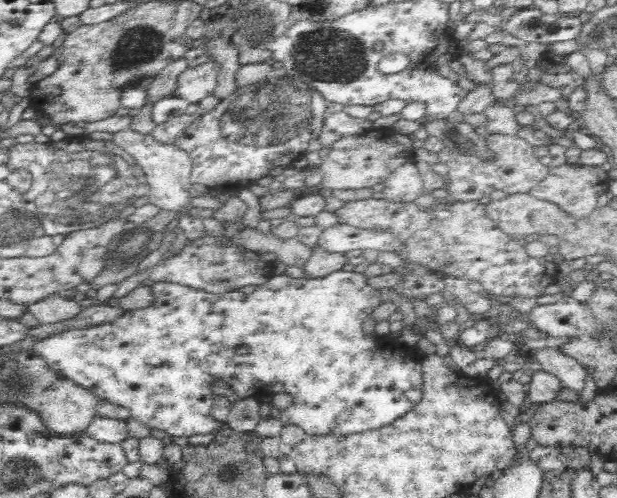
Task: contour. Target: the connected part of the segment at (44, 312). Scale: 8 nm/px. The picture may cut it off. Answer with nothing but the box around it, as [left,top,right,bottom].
[27,293,82,325]

